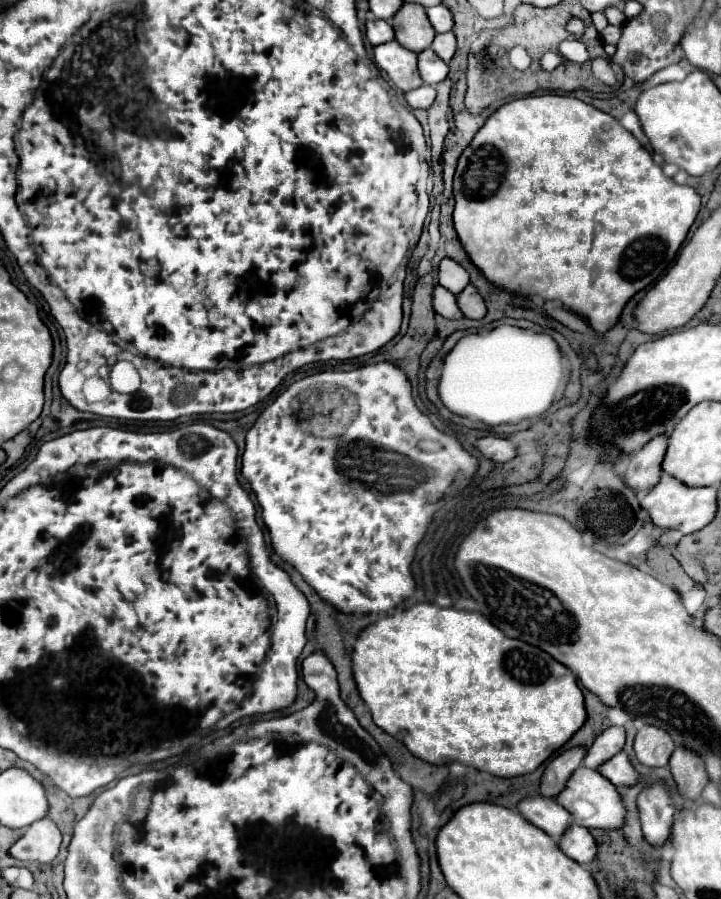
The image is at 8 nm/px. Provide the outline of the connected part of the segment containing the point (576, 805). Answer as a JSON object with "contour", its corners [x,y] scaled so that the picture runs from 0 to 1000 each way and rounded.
{"contour":[[[803,853],[792,862],[781,882],[773,884],[773,893],[778,893],[795,907],[795,915],[803,915],[806,920],[834,922],[834,924],[853,924],[859,920],[867,920],[870,900],[864,893],[864,884],[859,882],[859,878],[850,871],[842,871],[842,867],[831,862],[831,858]]]}

